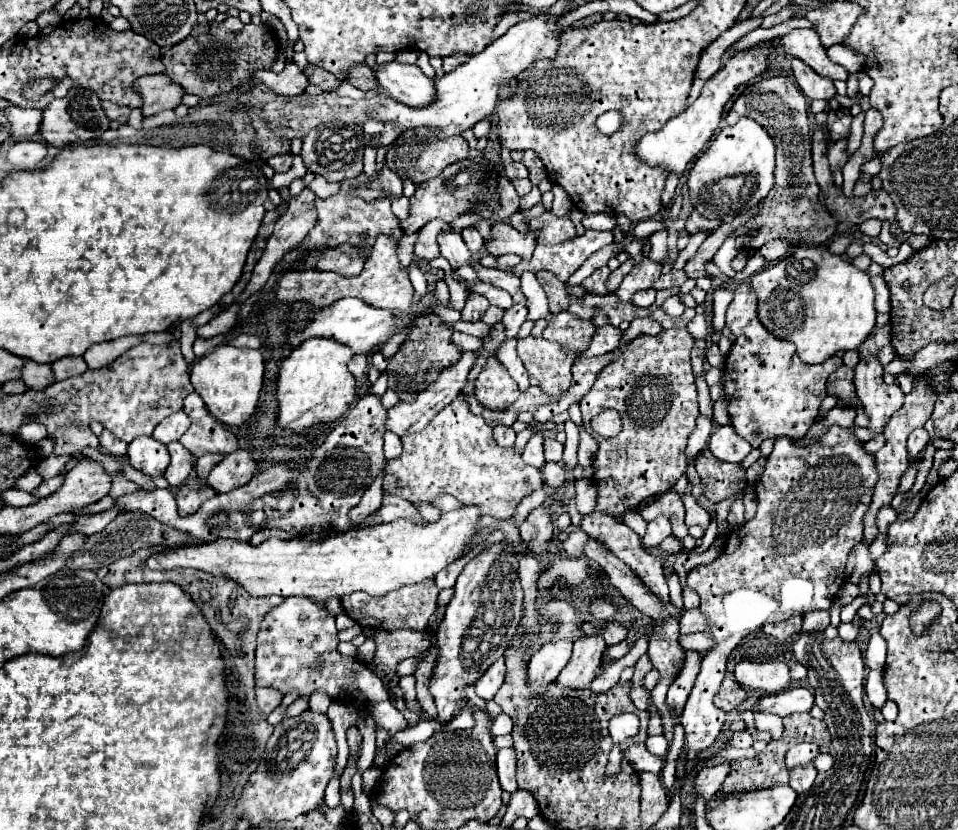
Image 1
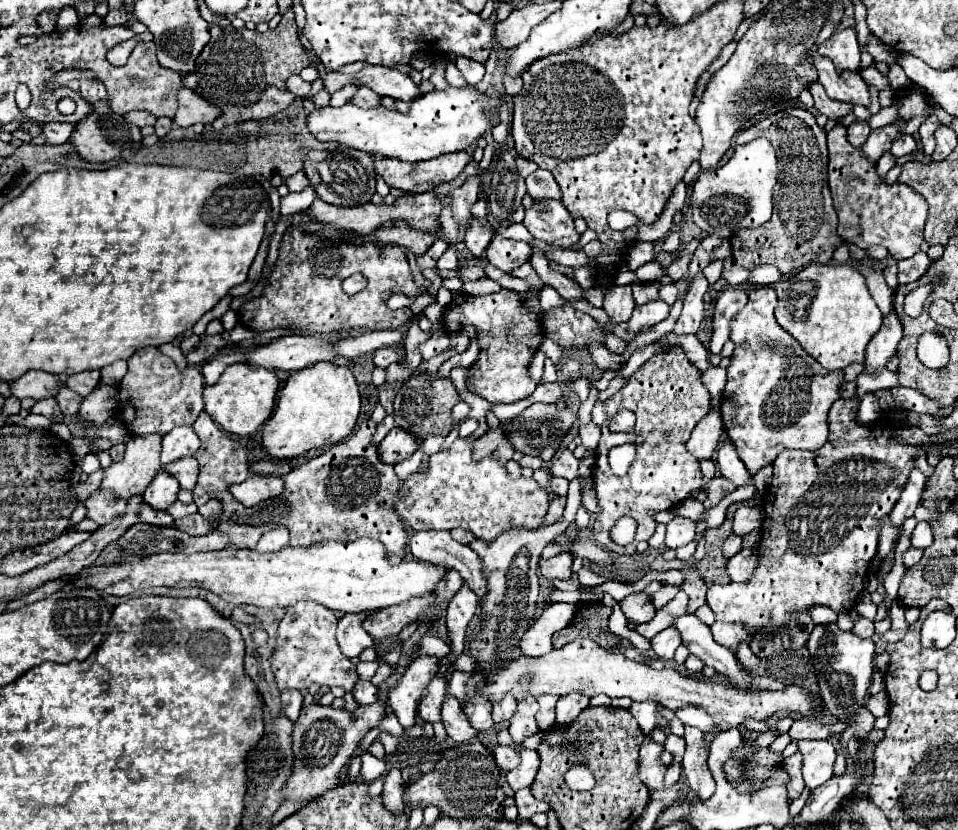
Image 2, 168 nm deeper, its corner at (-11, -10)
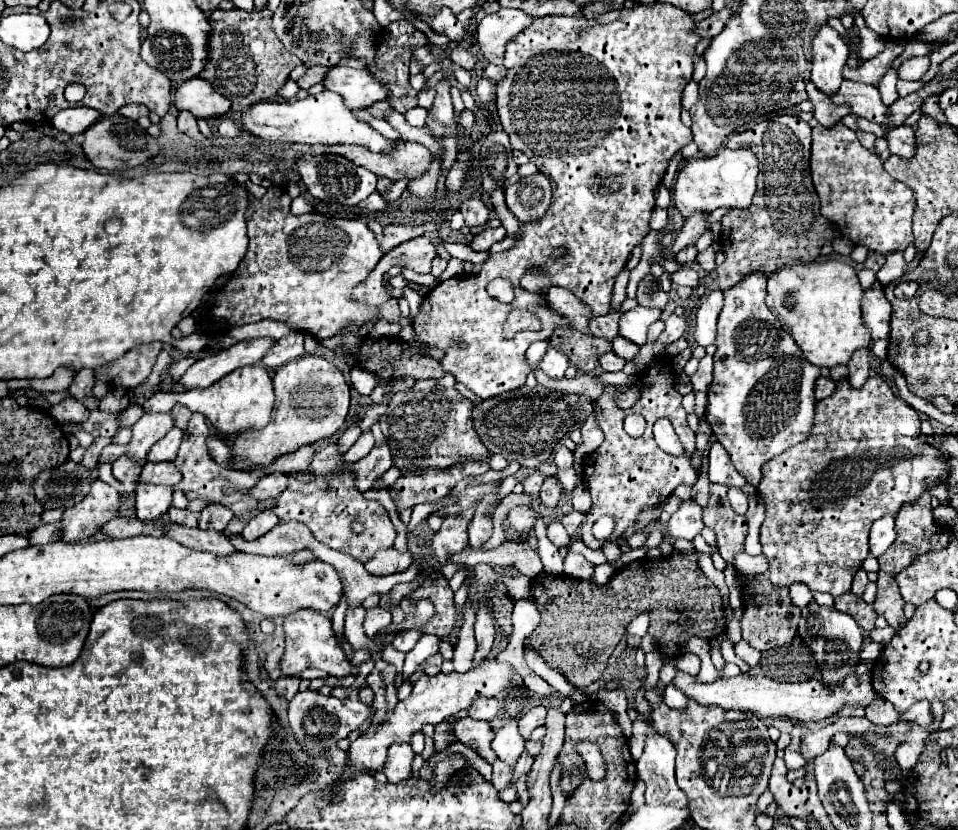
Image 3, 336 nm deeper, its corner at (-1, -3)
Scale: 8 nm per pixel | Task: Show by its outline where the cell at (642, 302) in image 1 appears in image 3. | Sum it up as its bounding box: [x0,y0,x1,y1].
[620,306,660,346]

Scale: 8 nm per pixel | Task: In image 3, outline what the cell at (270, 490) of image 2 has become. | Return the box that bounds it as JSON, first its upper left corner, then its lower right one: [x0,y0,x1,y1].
[250,472,288,500]

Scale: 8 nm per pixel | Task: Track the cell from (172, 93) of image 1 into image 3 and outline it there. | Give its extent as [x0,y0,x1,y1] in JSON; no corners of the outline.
[174,78,230,118]

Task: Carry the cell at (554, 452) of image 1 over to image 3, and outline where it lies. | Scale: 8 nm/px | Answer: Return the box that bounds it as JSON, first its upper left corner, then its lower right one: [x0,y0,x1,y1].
[554,446,574,468]

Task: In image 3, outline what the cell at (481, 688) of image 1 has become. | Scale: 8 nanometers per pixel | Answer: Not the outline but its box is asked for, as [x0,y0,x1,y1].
[468,698,500,722]

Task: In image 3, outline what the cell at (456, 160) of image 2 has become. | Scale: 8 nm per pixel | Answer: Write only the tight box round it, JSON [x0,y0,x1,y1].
[314,142,430,180]

